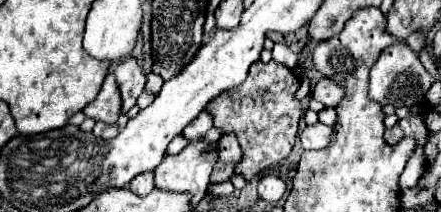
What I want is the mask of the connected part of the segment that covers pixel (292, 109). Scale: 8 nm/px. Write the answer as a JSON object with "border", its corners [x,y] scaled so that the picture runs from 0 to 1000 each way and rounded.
{"border":[[[619,278],[610,297],[578,288],[565,325],[560,373],[537,401],[537,420],[515,420],[474,476],[469,514],[483,552],[483,590],[506,618],[506,637],[528,627],[542,656],[551,741],[537,769],[533,807],[546,816],[560,854],[596,816],[605,788],[633,769],[660,722],[660,693],[673,646],[678,561],[687,542],[678,476],[669,476],[669,429],[683,401],[664,335]]]}

